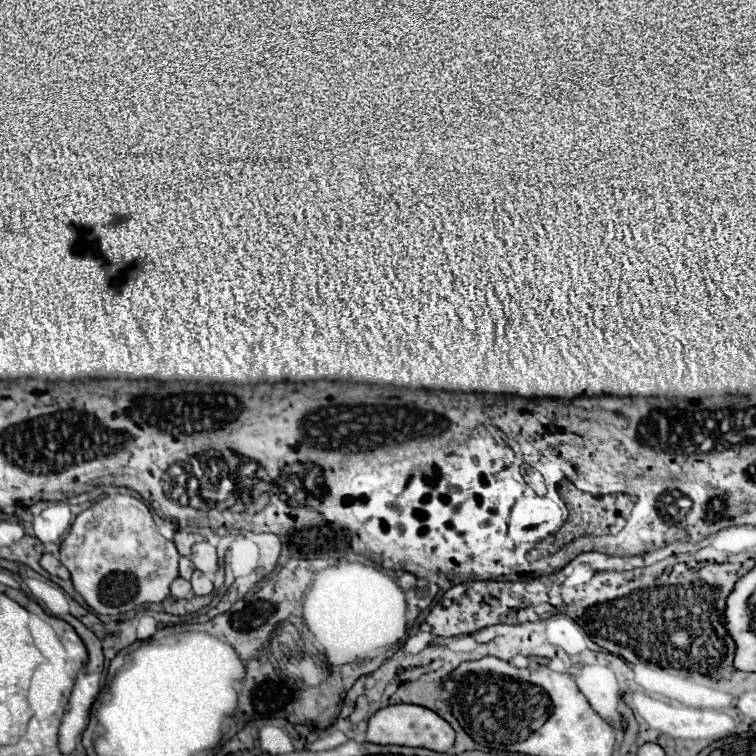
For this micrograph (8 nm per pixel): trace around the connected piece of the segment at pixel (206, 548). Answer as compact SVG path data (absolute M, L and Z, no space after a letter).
M198 542L192 546L192 554L190 560L194 562L194 566L204 572L204 574L214 574L218 568L218 558L216 558L216 548L208 542Z

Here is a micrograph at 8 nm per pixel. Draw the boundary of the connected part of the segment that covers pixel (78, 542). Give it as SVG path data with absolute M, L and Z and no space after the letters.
M130 494L104 496L88 510L80 512L60 546L60 562L68 568L74 590L98 614L122 614L134 610L138 604L162 602L168 598L170 584L178 576L178 558L176 546L158 532L148 506Z

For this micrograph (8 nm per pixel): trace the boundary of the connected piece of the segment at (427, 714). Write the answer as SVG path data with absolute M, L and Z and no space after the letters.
M396 704L396 706L386 706L380 712L376 712L370 722L368 722L368 732L366 740L372 744L398 744L398 746L420 746L428 748L434 752L448 752L454 746L454 730L452 726L442 720L436 712L414 706L414 704Z

